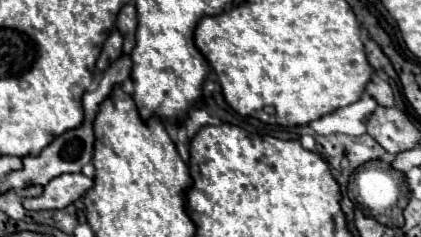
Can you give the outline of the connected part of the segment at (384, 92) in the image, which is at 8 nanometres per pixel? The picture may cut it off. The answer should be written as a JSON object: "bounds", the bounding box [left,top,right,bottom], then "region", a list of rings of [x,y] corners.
{"bounds":[366,74,394,106],"region":[[[372,74],[366,92],[380,104],[380,106],[394,106],[394,96],[392,96],[392,88],[386,80],[378,78],[378,74]]]}

